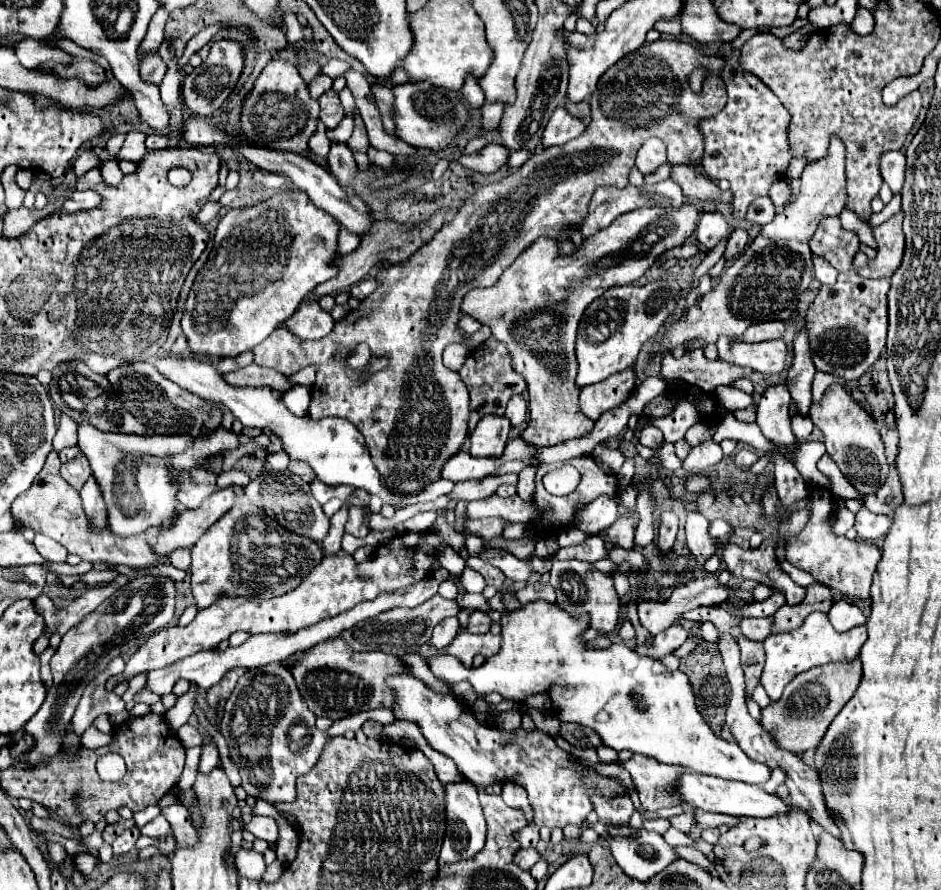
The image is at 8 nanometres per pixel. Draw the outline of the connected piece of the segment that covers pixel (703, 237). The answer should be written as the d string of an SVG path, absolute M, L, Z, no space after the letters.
M705 212L697 226L697 240L699 240L699 244L707 246L707 250L711 250L717 246L717 242L721 238L729 236L731 232L733 232L733 228L729 226L725 216L721 216L719 212Z

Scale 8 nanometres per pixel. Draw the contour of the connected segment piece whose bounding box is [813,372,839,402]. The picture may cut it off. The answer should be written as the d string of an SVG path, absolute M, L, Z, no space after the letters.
M817 372L815 374L815 380L813 380L813 402L817 402L823 396L823 392L827 390L827 386L831 386L835 382L839 382L837 376L825 374L825 372Z

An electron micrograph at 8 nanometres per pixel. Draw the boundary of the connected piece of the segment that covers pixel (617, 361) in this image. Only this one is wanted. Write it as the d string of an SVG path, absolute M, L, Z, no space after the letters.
M659 278L643 286L613 286L601 294L601 298L593 300L579 324L577 334L577 362L579 374L577 384L595 384L611 374L623 372L637 362L637 356L647 340L651 340L661 326L673 316L679 300L683 300L683 288L679 282L669 278Z

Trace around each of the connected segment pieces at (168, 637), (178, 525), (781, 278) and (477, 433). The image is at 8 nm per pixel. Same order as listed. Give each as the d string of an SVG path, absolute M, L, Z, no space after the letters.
M439 516L431 530L417 532L417 534L401 534L393 538L389 544L379 546L367 562L357 564L345 552L323 558L323 562L305 580L301 580L297 588L293 588L283 596L277 596L271 600L223 598L217 604L197 612L195 620L189 626L167 626L161 632L155 632L153 636L149 636L145 644L141 644L139 650L127 658L125 672L107 682L107 690L113 690L113 686L123 680L131 680L139 672L151 672L151 670L169 666L195 652L213 650L219 642L227 640L237 630L259 634L259 632L293 632L293 630L309 628L319 620L337 616L339 612L345 612L363 600L373 600L381 592L393 592L413 582L419 582L429 574L435 562L439 540L445 540L455 550L459 550L465 544L463 536L455 532L453 524L449 524L443 516Z
M223 488L223 490L215 492L215 494L211 494L209 498L205 498L205 502L201 504L201 508L197 508L197 510L183 510L183 512L177 516L177 522L175 522L169 530L163 530L163 532L161 532L157 544L153 546L153 552L159 554L159 556L169 556L169 554L171 554L173 550L177 550L177 548L191 548L191 546L193 546L201 536L205 536L205 532L233 506L233 502L235 502L233 492L231 492L229 488Z
M835 136L829 144L827 156L809 162L801 174L801 192L793 204L779 210L773 222L761 226L759 236L745 248L745 252L719 276L717 286L703 294L687 312L671 326L665 336L653 342L651 354L673 352L677 346L685 350L713 344L721 334L741 336L747 326L755 322L781 320L795 322L803 318L799 296L807 290L813 278L813 260L809 240L813 238L821 218L839 216L845 208L845 144Z
M485 416L469 436L469 452L477 458L499 458L507 446L511 424L505 416Z

